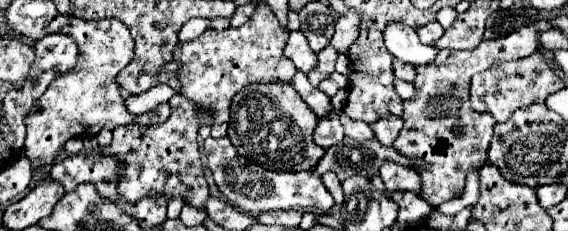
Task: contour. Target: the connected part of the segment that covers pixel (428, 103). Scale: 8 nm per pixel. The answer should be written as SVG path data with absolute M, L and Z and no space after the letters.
M541 19L531 27L509 33L507 37L495 41L481 41L473 51L441 49L433 63L417 67L417 77L413 81L417 95L411 101L403 101L405 127L401 129L393 147L407 157L421 157L425 163L429 163L429 169L421 173L421 197L427 203L445 203L453 199L455 193L463 191L465 187L467 169L487 163L487 149L493 137L495 119L491 115L475 113L471 109L471 77L483 69L489 69L491 65L523 59L535 53L535 49L539 47L539 33L547 29L549 23Z

